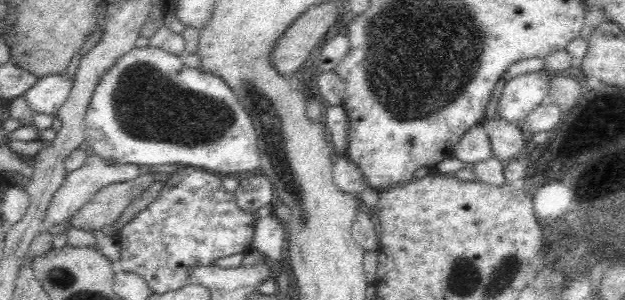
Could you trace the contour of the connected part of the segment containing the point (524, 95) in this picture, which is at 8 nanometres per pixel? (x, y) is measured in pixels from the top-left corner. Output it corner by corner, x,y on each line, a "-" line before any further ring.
543,69
506,80
497,105
500,118
518,125
533,108
546,102
550,74

